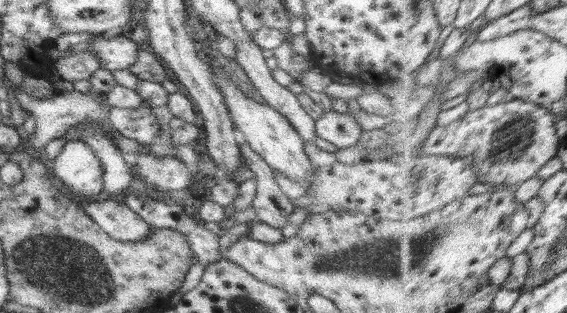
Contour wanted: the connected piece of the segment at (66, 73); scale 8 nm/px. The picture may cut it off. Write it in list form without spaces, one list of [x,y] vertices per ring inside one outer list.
[[[80,51],[68,57],[60,57],[54,61],[54,68],[63,80],[75,83],[78,80],[86,80],[100,68],[100,62],[96,54],[89,51]]]

